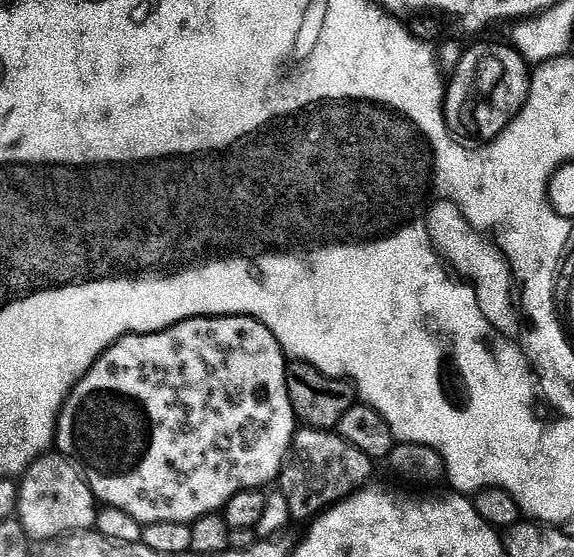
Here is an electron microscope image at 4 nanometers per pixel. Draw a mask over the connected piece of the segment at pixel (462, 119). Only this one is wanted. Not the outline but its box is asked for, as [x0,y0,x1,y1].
[443,42,531,142]

